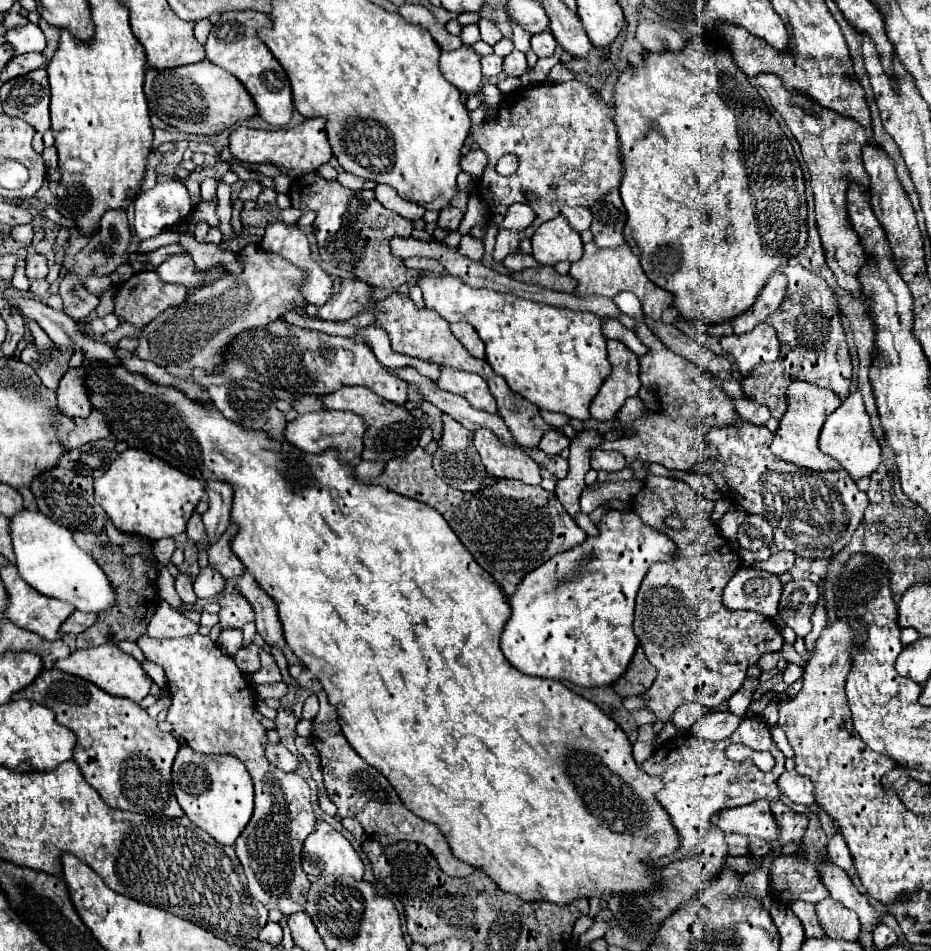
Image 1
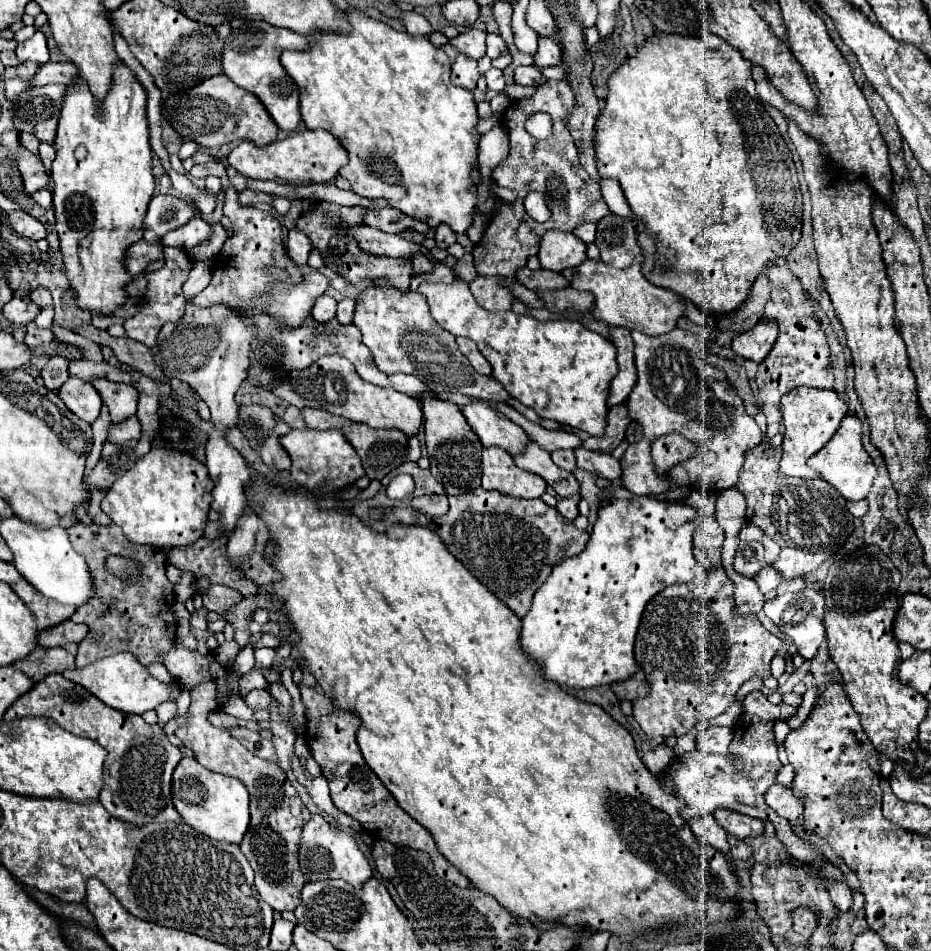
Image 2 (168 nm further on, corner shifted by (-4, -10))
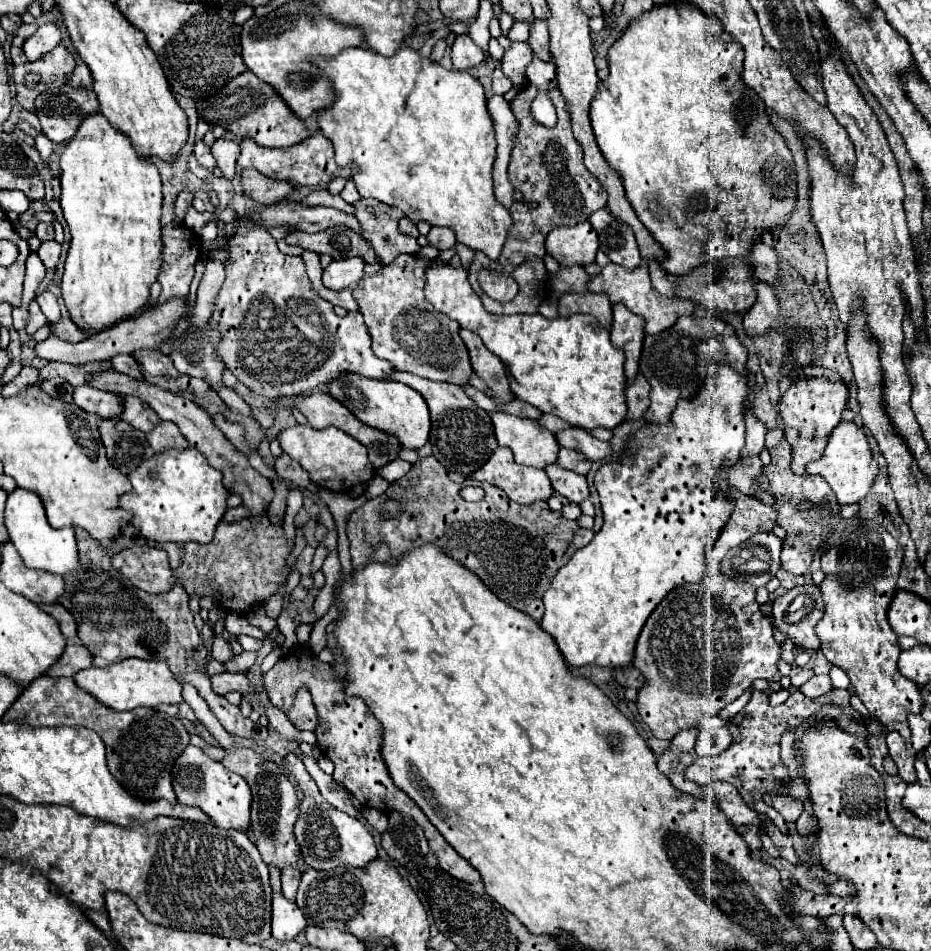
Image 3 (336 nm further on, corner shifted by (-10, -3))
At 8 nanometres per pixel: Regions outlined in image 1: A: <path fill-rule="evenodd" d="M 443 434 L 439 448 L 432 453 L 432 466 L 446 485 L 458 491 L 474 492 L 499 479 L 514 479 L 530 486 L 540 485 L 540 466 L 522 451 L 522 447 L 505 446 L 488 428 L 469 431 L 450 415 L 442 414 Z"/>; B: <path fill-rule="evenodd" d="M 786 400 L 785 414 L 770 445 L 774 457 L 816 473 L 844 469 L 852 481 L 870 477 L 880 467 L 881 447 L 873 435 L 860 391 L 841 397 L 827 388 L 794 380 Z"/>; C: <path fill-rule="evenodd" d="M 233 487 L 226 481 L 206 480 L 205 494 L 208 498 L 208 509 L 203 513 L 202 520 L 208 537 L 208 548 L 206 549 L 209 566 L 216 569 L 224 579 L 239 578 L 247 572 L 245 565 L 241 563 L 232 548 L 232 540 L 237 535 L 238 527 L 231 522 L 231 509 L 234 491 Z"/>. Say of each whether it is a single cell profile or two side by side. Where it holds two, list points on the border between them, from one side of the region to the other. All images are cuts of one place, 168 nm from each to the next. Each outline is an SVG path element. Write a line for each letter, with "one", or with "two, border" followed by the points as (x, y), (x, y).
A: two, border (474, 432), (472, 443), (484, 469), (497, 480)
B: two, border (843, 397), (841, 402), (826, 417), (817, 438), (818, 447), (836, 460), (842, 468)
C: two, border (231, 522), (217, 540), (208, 544)

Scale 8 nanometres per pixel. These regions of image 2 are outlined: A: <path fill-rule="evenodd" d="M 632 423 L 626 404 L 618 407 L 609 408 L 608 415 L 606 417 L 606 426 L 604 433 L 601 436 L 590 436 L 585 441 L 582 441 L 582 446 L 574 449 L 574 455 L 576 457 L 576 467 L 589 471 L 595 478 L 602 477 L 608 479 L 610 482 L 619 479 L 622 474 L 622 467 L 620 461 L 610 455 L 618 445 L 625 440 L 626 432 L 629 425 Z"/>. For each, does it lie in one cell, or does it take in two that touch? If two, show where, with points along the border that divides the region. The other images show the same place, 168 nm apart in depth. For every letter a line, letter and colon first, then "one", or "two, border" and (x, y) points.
A: two, border (581, 446), (588, 450), (607, 452), (609, 454)

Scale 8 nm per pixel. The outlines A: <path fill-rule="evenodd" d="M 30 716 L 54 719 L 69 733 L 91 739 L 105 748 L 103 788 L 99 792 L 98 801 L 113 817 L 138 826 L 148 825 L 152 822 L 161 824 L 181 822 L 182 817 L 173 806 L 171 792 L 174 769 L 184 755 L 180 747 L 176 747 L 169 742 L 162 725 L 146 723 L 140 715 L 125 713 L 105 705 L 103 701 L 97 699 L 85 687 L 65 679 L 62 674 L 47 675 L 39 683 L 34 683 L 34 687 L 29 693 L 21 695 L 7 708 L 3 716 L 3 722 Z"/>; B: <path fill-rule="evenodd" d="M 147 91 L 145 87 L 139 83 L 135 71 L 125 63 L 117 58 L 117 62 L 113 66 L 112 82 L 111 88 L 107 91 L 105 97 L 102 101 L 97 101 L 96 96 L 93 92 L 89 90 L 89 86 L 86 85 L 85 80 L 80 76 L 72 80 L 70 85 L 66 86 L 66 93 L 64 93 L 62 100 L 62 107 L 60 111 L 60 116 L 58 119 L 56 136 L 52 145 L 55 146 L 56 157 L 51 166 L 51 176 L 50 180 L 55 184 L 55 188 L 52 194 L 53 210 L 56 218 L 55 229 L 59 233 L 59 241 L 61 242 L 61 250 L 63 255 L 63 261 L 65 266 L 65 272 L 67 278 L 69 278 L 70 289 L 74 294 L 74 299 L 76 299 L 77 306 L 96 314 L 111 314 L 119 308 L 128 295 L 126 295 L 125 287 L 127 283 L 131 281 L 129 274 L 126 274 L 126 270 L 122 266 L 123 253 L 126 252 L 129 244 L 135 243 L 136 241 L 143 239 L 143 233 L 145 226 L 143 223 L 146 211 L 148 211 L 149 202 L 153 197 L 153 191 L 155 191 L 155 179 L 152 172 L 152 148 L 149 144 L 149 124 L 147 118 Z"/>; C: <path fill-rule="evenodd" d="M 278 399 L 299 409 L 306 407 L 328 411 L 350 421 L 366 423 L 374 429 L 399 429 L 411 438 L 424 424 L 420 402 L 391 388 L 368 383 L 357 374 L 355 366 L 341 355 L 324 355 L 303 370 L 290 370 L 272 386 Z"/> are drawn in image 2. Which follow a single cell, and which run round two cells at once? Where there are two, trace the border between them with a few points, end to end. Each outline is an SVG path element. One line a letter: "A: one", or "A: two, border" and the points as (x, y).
A: one
B: one
C: one

